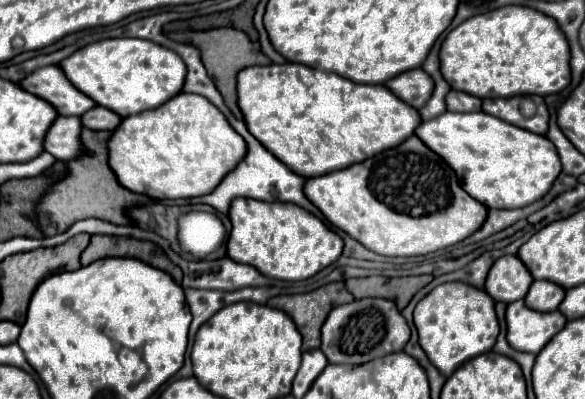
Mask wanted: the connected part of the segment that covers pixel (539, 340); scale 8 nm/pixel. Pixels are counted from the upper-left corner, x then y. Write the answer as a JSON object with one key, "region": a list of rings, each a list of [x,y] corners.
{"region":[[[516,300],[506,308],[506,324],[508,324],[508,342],[512,348],[520,352],[538,354],[554,334],[558,334],[566,318],[562,312],[536,312],[524,304],[524,300]]]}

